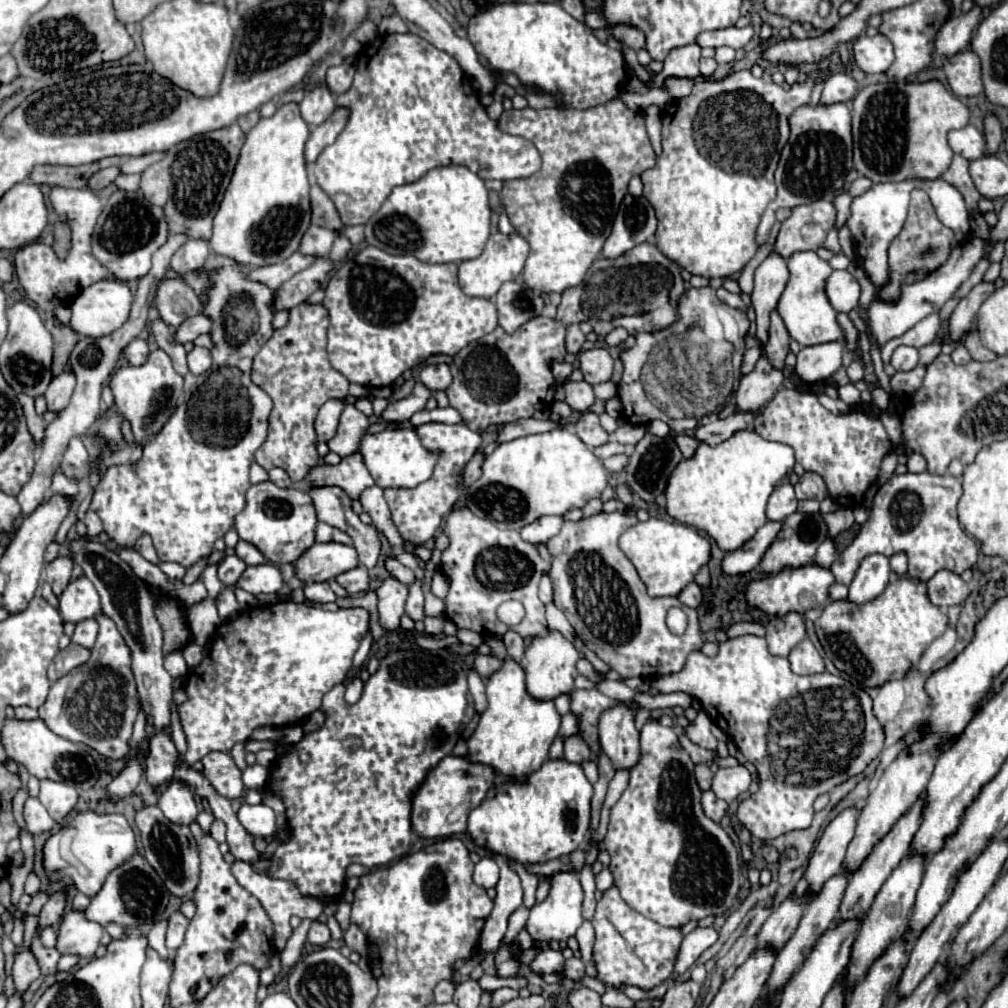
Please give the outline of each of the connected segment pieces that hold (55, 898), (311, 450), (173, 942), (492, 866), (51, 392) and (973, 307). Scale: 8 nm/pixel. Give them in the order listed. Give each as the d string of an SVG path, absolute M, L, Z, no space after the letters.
M71 886L67 890L59 890L55 892L49 902L43 906L41 914L39 914L39 930L45 928L45 926L57 926L61 916L65 914L65 908L67 908L67 898L69 898L69 892L71 892Z
M301 302L289 310L287 324L275 330L253 358L251 380L273 400L269 434L265 444L257 450L255 462L265 470L283 468L293 484L301 482L319 462L313 428L319 408L331 398L347 398L349 382L329 364L327 358L327 326L329 314L323 304Z
M173 912L169 916L169 928L167 928L167 948L171 952L175 952L181 942L183 942L183 936L187 932L187 926L189 926L189 918L185 918L181 912Z
M485 856L475 864L475 874L473 874L473 882L481 888L493 888L499 880L499 866L493 858Z
M65 370L59 376L55 376L51 380L47 392L43 394L47 400L47 410L61 412L69 404L73 390L75 390L75 376L71 370Z
M981 282L957 304L957 308L953 310L953 314L949 318L949 340L951 342L959 342L961 336L969 332L979 306L987 300L989 294L993 294L993 290L995 290L993 284Z

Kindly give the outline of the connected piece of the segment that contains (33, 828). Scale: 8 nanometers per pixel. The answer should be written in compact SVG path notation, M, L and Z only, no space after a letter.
M27 798L25 800L25 810L23 810L25 822L27 822L27 830L31 834L41 834L41 832L49 832L55 826L55 820L49 816L49 812L43 808L43 804L39 802L39 798Z

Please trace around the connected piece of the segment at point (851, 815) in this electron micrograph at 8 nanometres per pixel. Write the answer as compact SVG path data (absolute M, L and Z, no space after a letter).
M847 808L827 824L805 870L807 888L813 888L813 896L821 890L821 884L825 884L829 876L841 872L847 846L855 834L857 814L857 808Z

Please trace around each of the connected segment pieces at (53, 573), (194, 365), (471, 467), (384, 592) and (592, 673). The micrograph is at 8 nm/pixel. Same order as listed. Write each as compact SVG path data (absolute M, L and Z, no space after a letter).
M59 556L47 566L47 580L55 596L61 596L61 592L67 588L71 580L71 570L73 570L73 562L67 556Z
M195 346L187 354L187 366L189 366L189 370L191 370L193 376L199 376L199 374L207 372L211 368L211 352L207 348Z
M475 452L475 454L473 454L473 458L467 462L467 468L465 468L465 472L463 472L465 486L471 486L471 484L481 476L483 460L485 460L485 454L483 454L483 452Z
M387 578L377 588L377 612L379 624L387 632L397 632L401 616L405 614L405 600L407 600L407 586L401 584L397 578Z
M579 660L577 662L577 672L579 674L583 674L583 676L587 676L587 678L591 678L591 680L595 680L595 682L599 682L601 678L599 678L599 674L597 674L597 670L593 668L593 664L589 662L589 660Z

